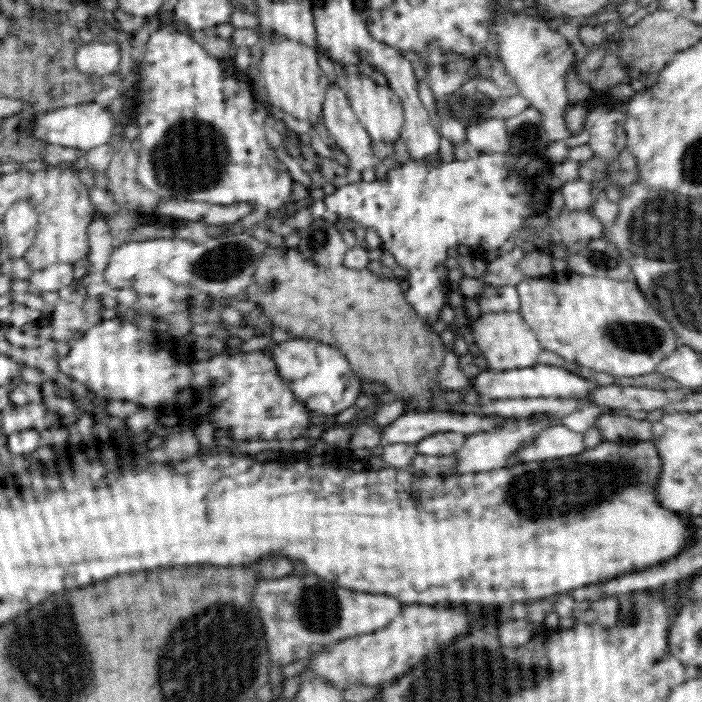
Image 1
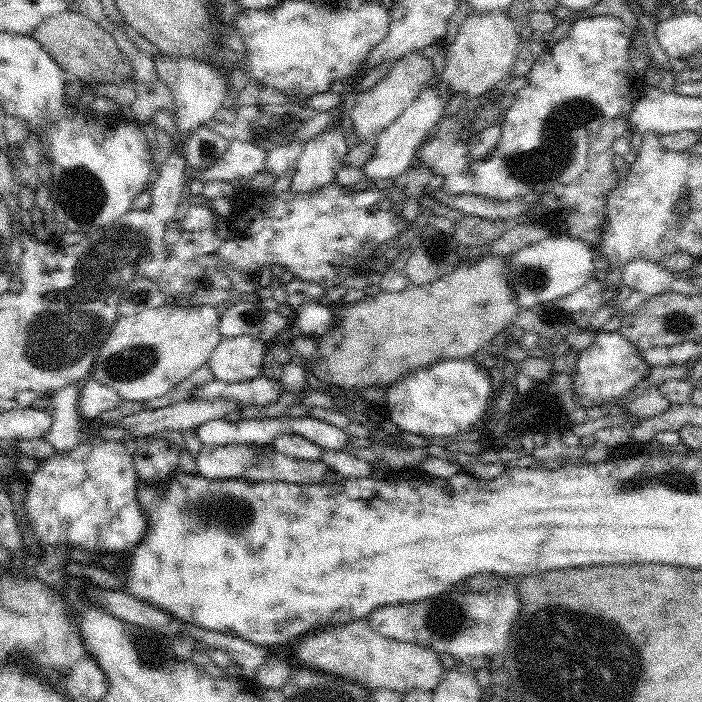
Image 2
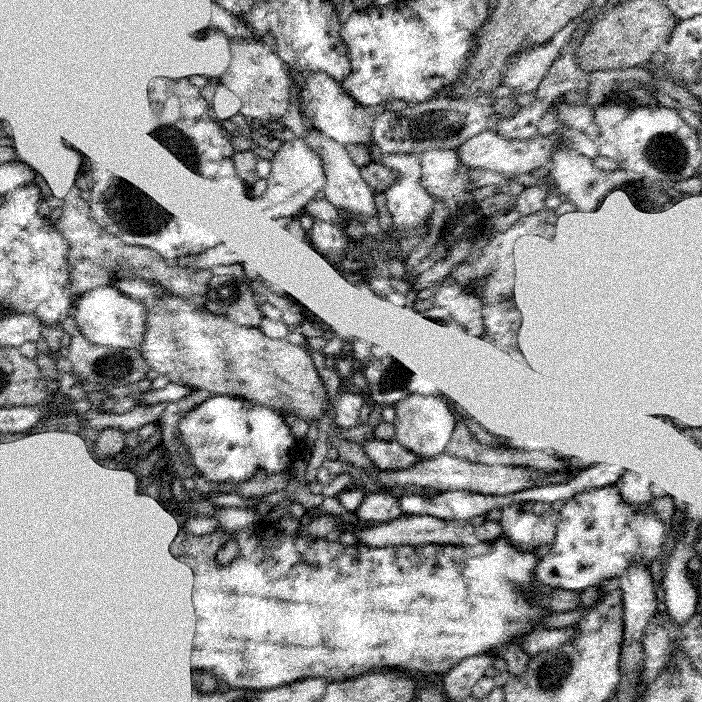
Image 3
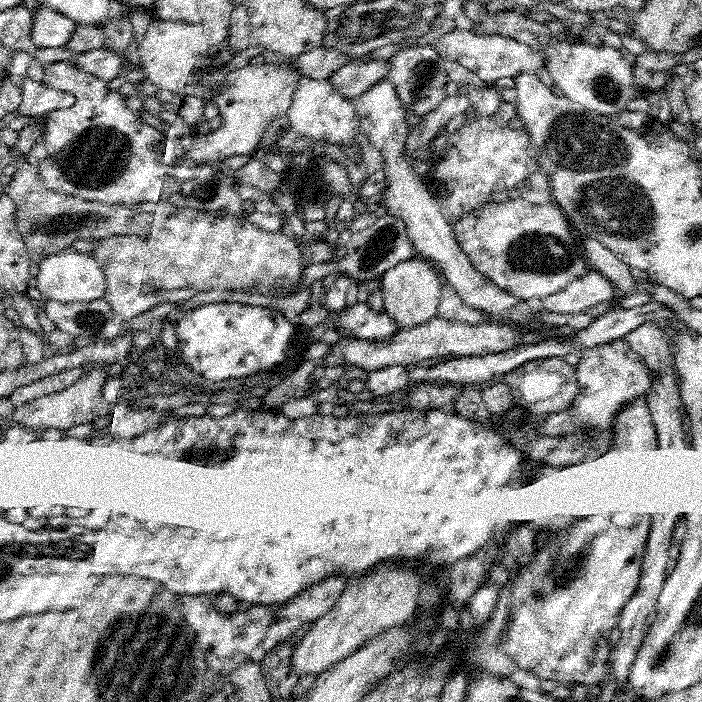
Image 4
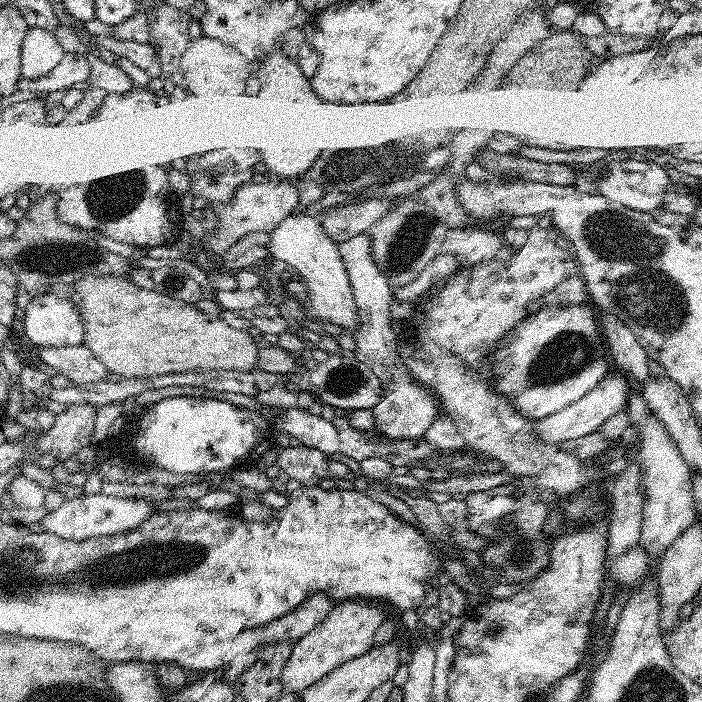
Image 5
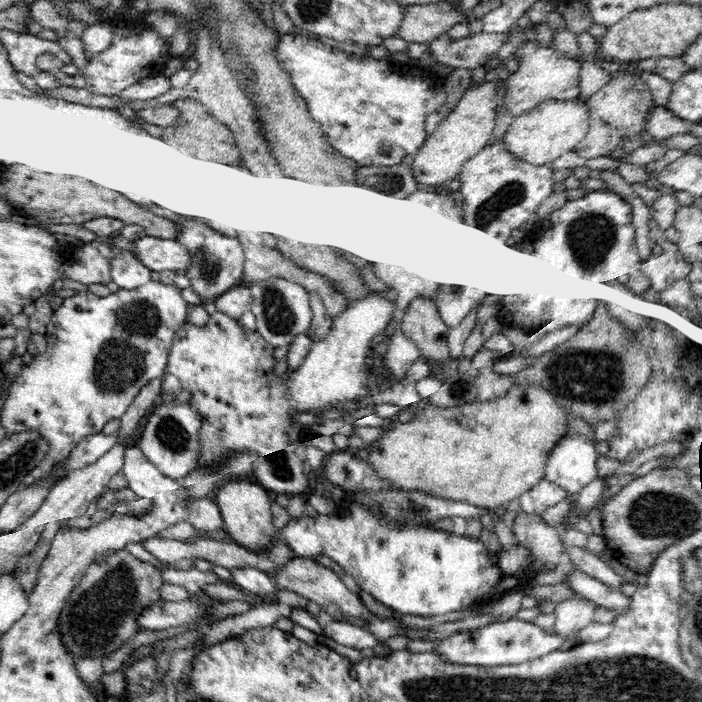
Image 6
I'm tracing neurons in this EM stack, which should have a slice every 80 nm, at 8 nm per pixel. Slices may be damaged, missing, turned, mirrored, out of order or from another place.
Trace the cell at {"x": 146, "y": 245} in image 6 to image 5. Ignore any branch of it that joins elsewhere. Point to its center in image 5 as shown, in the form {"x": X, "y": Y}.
{"x": 524, "y": 197}

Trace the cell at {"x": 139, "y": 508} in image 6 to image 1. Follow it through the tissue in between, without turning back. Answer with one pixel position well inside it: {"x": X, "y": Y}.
{"x": 687, "y": 369}

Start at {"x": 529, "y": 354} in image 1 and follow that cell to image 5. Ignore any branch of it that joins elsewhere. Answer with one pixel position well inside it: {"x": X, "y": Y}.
{"x": 404, "y": 410}

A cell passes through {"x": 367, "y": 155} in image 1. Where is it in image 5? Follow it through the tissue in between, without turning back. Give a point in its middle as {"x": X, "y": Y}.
{"x": 298, "y": 241}

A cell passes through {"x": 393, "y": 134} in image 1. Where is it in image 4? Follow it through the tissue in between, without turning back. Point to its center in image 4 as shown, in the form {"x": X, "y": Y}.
{"x": 278, "y": 20}

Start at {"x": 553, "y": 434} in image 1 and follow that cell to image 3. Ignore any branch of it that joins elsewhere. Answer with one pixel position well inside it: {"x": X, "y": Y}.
{"x": 408, "y": 530}

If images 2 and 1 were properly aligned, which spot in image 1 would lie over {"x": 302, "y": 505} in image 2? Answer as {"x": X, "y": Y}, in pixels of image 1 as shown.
{"x": 454, "y": 494}

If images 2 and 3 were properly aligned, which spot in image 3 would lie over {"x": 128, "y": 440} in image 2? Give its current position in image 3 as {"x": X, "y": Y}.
{"x": 563, "y": 489}

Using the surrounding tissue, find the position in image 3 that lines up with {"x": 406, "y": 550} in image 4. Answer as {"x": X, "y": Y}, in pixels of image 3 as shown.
{"x": 404, "y": 651}

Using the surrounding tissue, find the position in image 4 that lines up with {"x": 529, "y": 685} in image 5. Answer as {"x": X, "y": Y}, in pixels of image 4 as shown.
{"x": 603, "y": 620}

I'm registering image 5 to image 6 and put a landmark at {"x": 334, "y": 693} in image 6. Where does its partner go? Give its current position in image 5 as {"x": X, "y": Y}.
{"x": 298, "y": 530}

